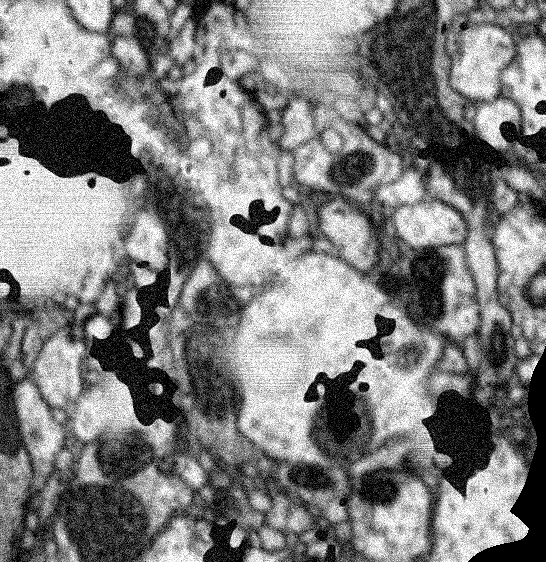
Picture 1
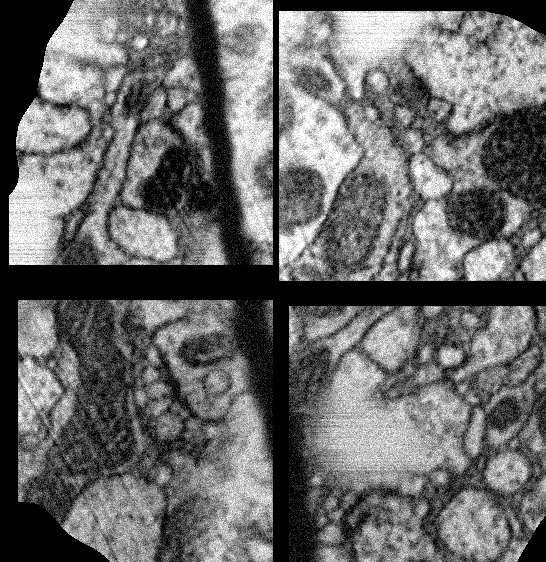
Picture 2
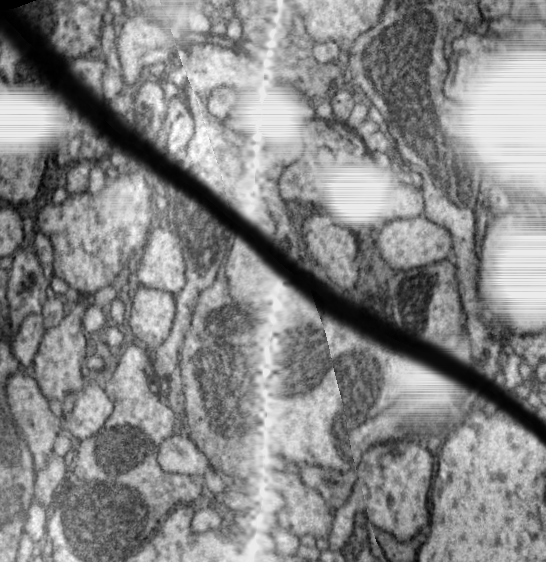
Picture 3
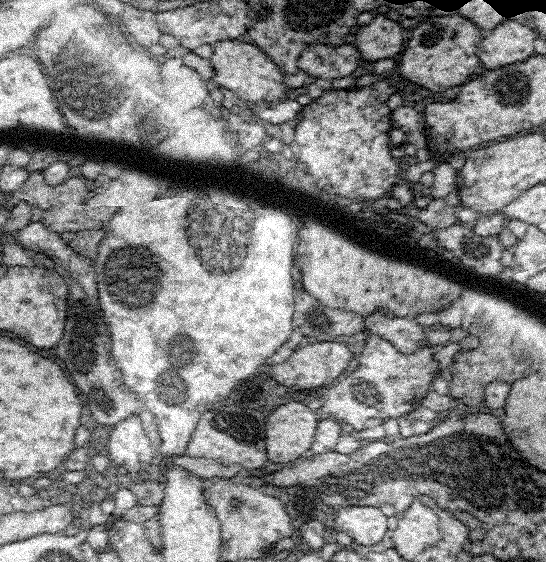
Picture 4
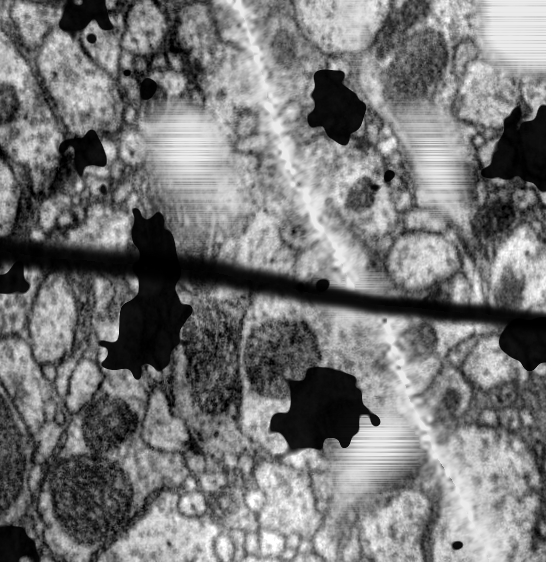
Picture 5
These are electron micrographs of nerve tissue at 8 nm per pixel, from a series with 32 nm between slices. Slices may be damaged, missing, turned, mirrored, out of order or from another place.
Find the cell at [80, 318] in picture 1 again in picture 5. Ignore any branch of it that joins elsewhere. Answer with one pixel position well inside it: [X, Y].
[55, 314]

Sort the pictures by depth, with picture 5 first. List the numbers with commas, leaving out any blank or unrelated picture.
5, 4, 3, 2, 1

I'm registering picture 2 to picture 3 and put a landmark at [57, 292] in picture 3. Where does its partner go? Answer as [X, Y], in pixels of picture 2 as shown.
[476, 397]

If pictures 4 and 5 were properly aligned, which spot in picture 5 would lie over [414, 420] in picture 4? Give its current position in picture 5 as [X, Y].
[380, 139]

